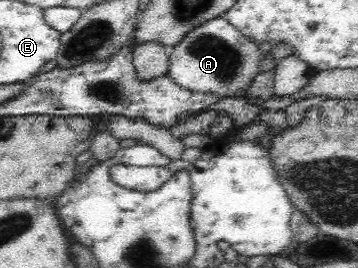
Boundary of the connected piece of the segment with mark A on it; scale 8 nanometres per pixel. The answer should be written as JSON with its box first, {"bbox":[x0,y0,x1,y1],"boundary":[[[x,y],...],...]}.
{"bbox":[166,16,262,99],"boundary":[[[223,16],[207,20],[191,30],[168,56],[166,74],[175,84],[193,93],[219,96],[219,99],[245,96],[254,77],[262,72],[259,69],[262,60],[259,47],[240,35]]]}

